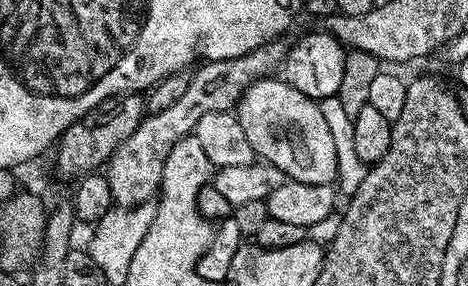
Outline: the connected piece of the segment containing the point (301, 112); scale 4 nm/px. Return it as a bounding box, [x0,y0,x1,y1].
[234,80,336,184]

